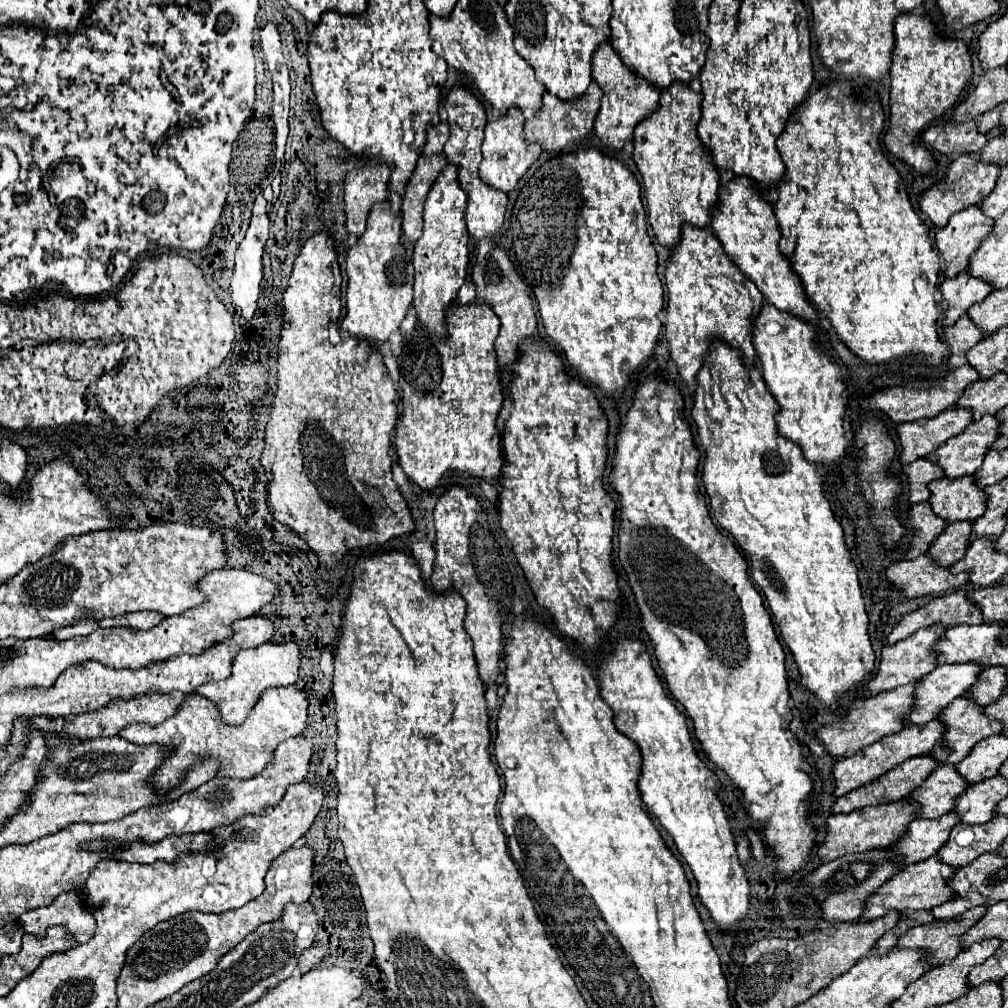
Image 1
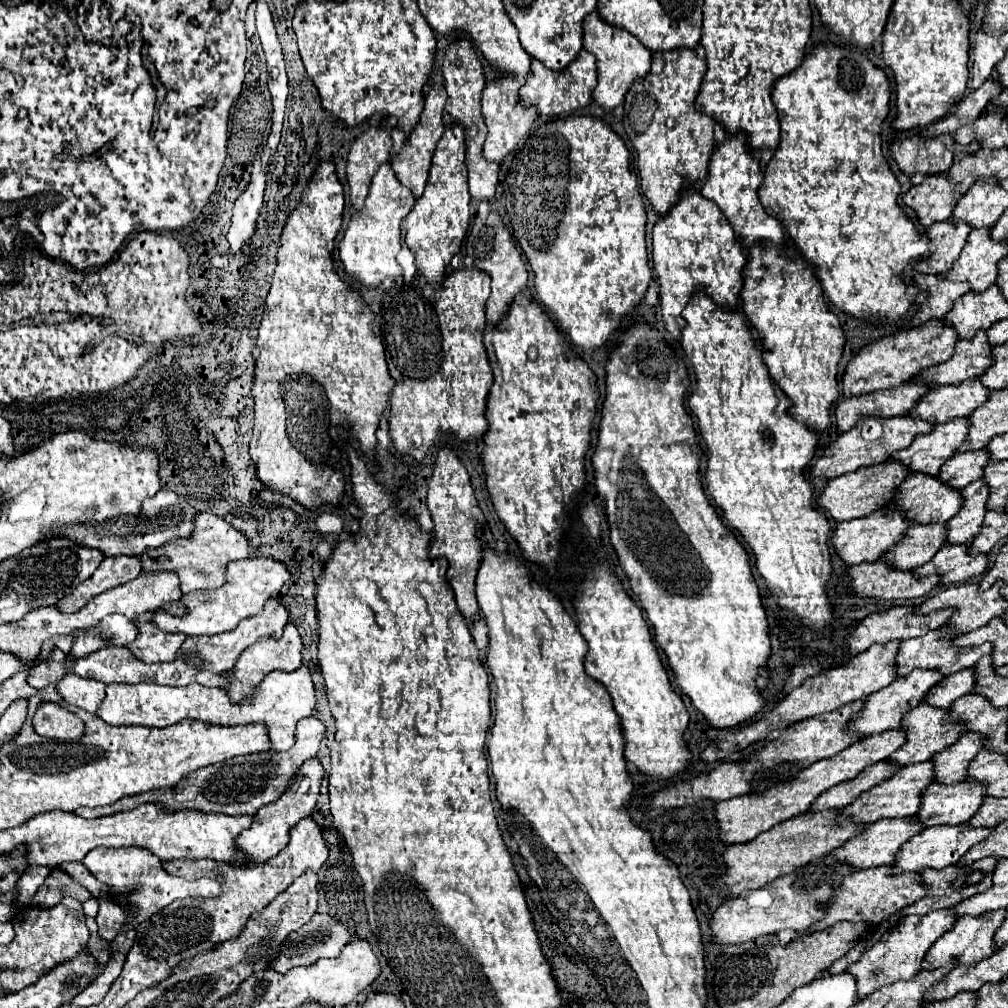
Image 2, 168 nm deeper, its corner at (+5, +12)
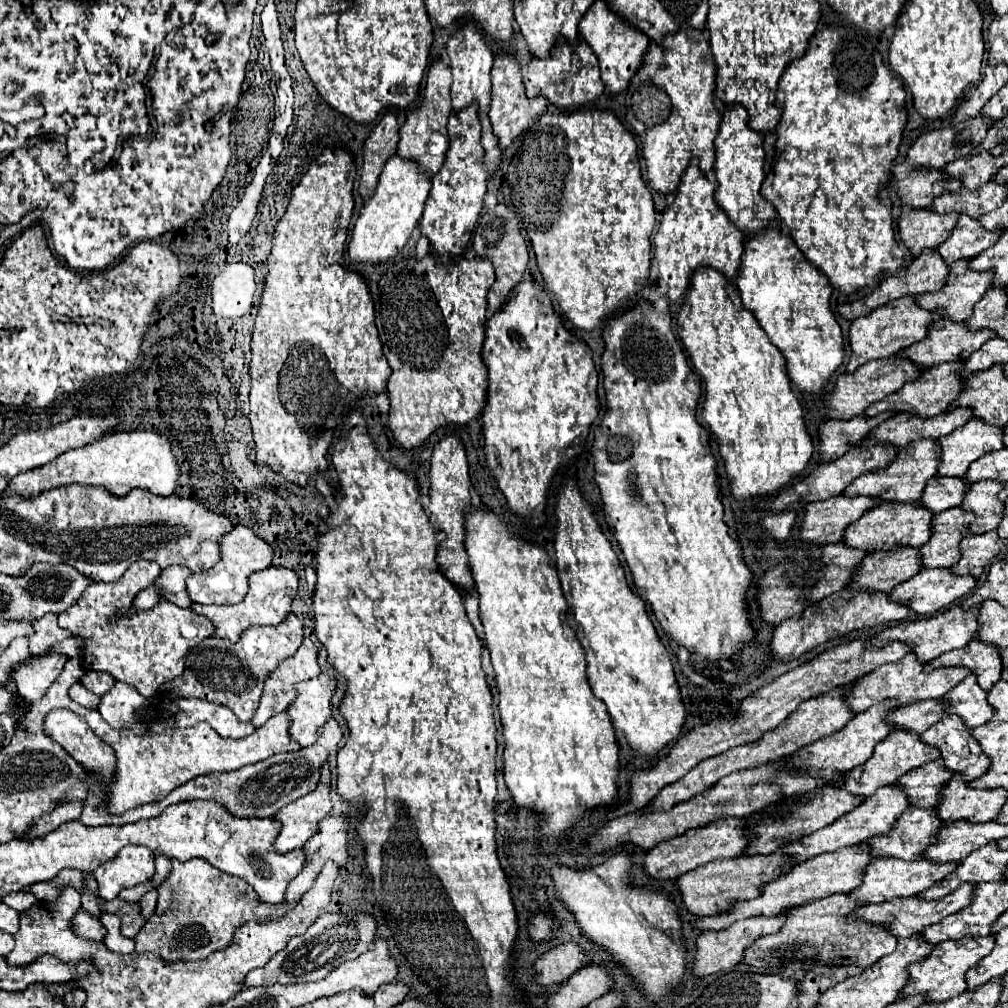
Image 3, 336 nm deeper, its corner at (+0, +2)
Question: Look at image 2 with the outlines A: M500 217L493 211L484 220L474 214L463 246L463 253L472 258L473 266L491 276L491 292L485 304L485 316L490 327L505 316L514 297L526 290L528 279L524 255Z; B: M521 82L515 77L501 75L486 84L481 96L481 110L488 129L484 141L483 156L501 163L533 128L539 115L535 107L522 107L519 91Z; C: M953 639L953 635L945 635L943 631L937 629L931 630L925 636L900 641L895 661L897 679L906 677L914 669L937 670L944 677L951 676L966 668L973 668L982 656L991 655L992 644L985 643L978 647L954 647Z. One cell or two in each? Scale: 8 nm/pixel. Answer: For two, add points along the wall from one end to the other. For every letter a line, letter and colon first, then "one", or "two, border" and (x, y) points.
A: one
B: one
C: one

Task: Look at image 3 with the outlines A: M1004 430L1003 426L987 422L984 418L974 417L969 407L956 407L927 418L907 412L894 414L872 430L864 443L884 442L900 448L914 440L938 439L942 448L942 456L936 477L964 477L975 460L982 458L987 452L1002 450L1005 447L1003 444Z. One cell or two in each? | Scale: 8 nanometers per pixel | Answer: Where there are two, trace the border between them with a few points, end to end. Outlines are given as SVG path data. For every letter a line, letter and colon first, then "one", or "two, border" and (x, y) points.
A: two, border (974, 417), (971, 417), (949, 433), (937, 438)

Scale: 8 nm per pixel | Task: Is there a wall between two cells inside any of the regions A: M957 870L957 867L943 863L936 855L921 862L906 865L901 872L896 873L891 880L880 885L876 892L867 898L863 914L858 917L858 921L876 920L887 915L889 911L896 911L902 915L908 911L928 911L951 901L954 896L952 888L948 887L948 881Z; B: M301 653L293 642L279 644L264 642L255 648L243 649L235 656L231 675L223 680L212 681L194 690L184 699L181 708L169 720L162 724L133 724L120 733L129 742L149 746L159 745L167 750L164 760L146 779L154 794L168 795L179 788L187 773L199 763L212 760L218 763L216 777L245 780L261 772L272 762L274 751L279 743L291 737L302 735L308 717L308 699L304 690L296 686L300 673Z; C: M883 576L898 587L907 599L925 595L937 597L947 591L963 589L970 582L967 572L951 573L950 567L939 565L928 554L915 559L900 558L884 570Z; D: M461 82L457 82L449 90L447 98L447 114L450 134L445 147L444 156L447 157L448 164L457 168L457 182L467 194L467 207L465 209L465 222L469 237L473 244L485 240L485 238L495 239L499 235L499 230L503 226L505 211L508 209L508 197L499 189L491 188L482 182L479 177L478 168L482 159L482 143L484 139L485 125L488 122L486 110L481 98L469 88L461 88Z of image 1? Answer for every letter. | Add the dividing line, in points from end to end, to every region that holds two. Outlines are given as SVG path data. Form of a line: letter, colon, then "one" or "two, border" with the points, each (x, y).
A: one
B: two, border (295, 685), (265, 689), (239, 725), (220, 723), (215, 706), (201, 694), (192, 695)
C: one
D: one

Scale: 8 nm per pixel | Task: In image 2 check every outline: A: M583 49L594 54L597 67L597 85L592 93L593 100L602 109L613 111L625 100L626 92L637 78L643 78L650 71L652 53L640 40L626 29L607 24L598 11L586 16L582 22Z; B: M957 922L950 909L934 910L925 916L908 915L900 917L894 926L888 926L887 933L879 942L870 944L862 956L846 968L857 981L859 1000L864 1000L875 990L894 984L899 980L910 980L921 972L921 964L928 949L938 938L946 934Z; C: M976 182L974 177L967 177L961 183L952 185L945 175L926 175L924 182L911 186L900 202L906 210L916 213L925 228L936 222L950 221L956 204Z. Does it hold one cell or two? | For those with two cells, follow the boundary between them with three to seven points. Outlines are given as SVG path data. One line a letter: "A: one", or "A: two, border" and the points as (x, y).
A: one
B: one
C: one

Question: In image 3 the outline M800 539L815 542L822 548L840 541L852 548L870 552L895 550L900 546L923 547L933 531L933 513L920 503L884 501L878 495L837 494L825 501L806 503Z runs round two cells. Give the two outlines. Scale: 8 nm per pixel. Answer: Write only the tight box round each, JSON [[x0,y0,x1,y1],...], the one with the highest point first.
[[800,493,883,548],[842,501,933,552]]

